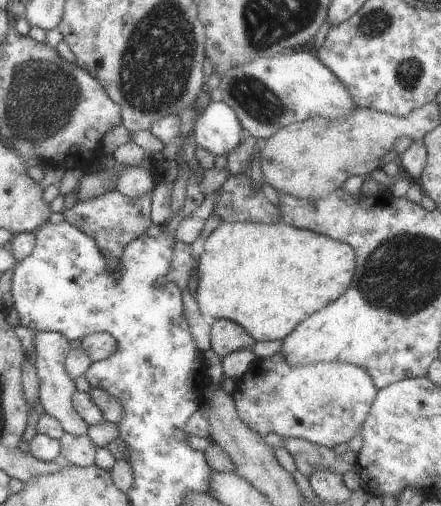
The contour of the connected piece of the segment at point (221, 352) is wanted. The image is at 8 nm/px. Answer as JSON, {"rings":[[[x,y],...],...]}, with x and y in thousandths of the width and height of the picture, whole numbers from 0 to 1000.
{"rings":[[[485,632],[476,638],[474,680],[476,690],[499,708],[515,704],[528,692],[571,692],[578,672],[533,636],[519,632]]]}

